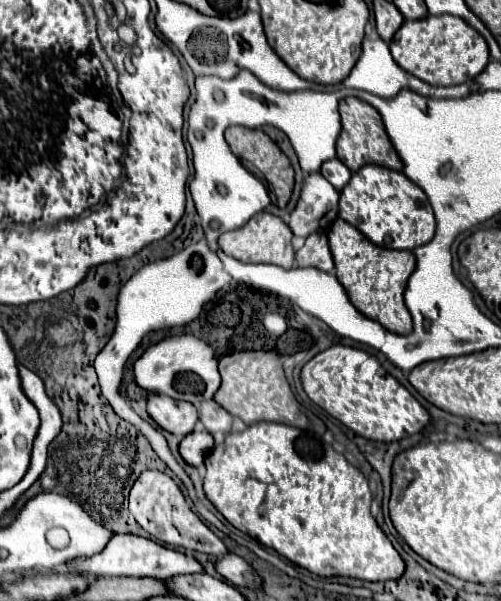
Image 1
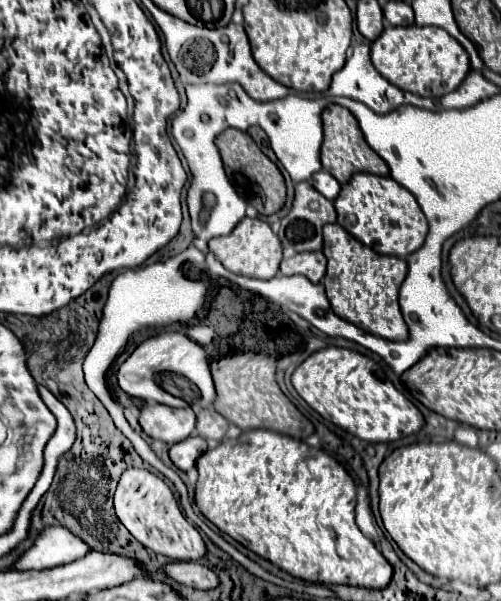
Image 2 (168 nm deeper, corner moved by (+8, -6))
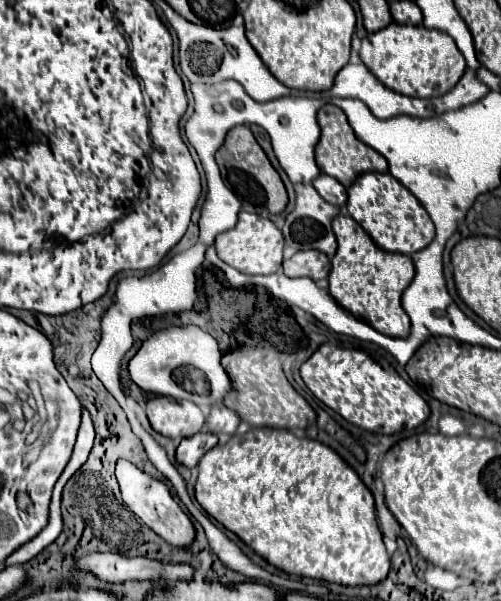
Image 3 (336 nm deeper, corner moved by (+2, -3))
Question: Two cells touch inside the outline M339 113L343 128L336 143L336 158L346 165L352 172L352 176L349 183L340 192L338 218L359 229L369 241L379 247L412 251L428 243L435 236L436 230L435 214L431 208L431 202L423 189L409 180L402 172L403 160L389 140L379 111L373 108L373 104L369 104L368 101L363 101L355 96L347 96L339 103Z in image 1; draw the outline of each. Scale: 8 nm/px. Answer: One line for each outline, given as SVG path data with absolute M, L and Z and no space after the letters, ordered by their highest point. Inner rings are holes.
M347 96L339 103L339 113L343 128L336 143L336 158L343 162L351 172L355 172L367 164L387 167L393 171L403 171L403 160L389 140L381 114L373 108L373 104L355 96Z
M375 164L364 165L361 169L352 172L349 183L340 192L338 218L359 229L374 245L391 250L412 251L433 239L436 230L435 214L423 189L409 180L403 172Z

